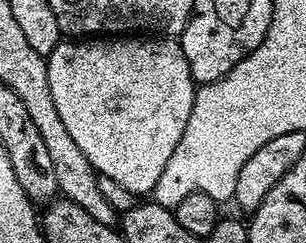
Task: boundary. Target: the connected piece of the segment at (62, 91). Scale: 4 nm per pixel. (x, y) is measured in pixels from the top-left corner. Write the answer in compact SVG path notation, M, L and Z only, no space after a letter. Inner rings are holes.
M125 34L120 38L69 38L59 46L55 46L53 53L47 57L45 65L55 110L59 110L59 118L63 118L63 126L67 126L67 134L71 134L71 138L75 138L75 143L79 145L79 150L87 154L87 162L91 162L97 173L113 179L114 182L120 182L126 190L138 194L152 193L154 186L159 182L159 174L163 174L163 166L167 166L179 138L183 138L187 118L191 118L195 81L187 66L187 58L183 58L180 43L173 38L138 38L133 34Z

